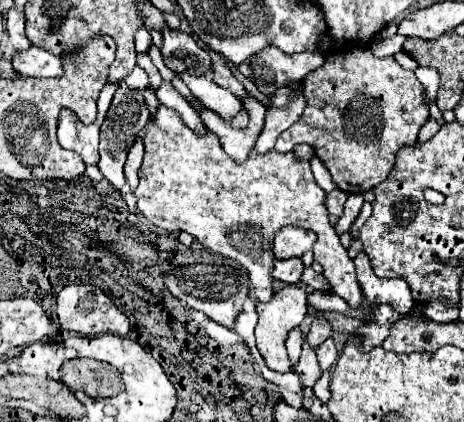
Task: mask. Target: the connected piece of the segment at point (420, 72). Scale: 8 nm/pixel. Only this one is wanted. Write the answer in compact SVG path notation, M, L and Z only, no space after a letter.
M419 66L419 68L415 70L415 76L417 76L417 80L425 86L427 102L435 100L435 98L437 98L437 86L439 86L439 74L437 74L433 68L423 68L423 66Z

